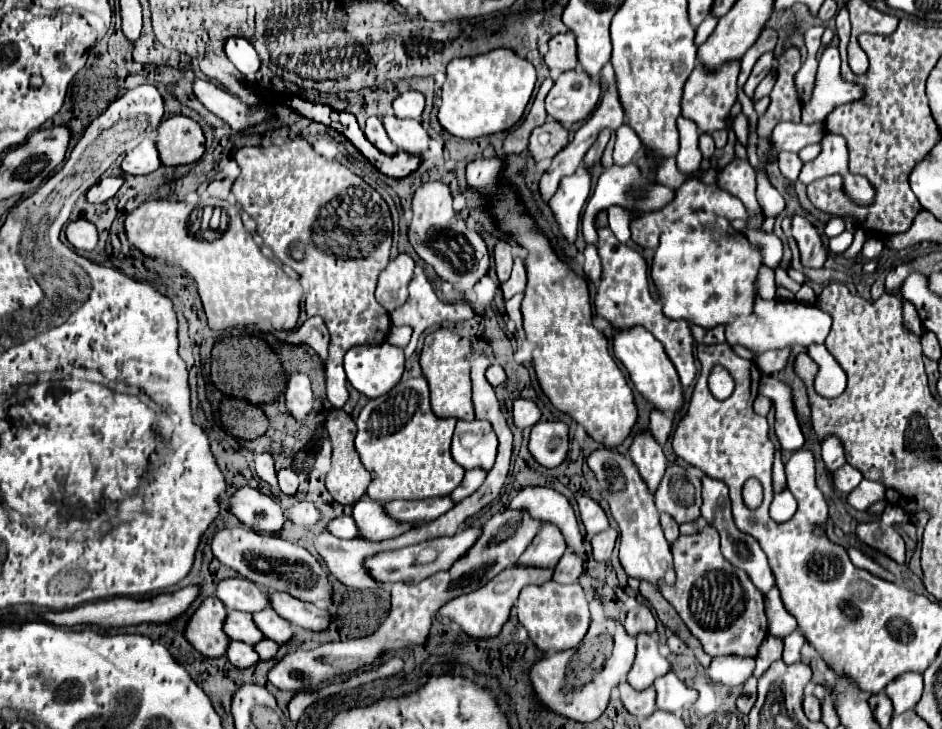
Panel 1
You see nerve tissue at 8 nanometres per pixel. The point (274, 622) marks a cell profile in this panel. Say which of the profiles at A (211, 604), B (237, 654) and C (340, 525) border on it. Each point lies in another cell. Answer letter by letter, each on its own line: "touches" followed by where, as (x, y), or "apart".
A: apart
B: apart
C: apart

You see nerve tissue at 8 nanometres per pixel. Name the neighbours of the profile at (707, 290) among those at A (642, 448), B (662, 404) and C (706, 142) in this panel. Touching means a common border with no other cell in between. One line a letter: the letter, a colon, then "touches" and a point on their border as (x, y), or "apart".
A: apart
B: apart
C: apart

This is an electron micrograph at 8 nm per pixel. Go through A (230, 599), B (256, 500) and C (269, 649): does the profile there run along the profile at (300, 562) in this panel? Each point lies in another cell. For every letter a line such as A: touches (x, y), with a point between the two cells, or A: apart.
A: touches (254, 582)
B: touches (258, 530)
C: apart

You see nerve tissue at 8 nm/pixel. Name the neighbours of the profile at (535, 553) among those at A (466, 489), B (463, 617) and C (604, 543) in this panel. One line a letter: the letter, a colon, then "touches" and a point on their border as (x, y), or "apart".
A: apart
B: touches (533, 566)
C: apart

